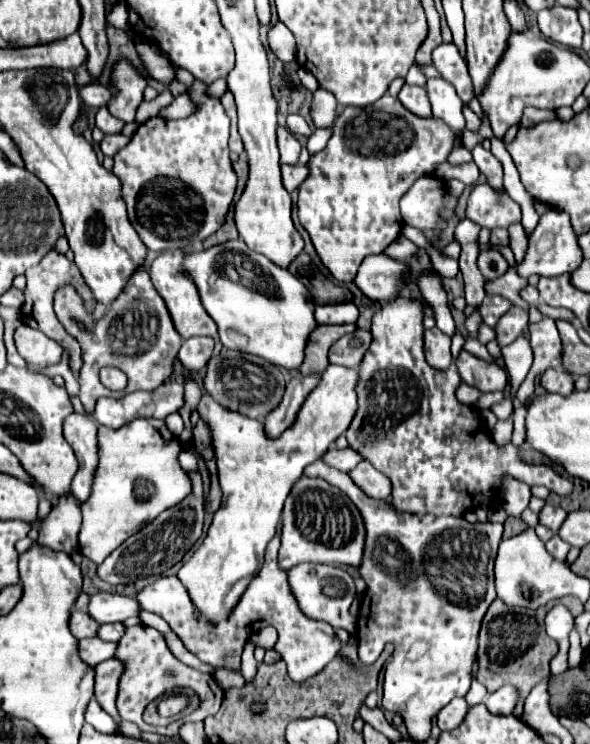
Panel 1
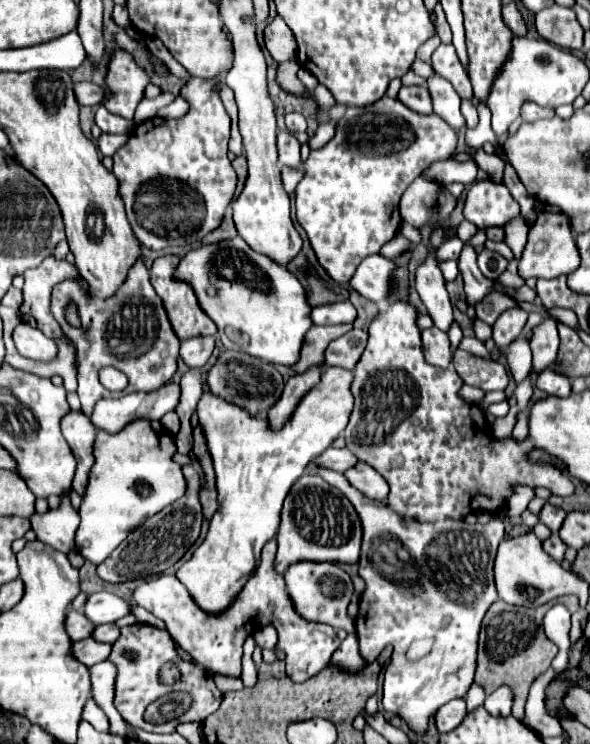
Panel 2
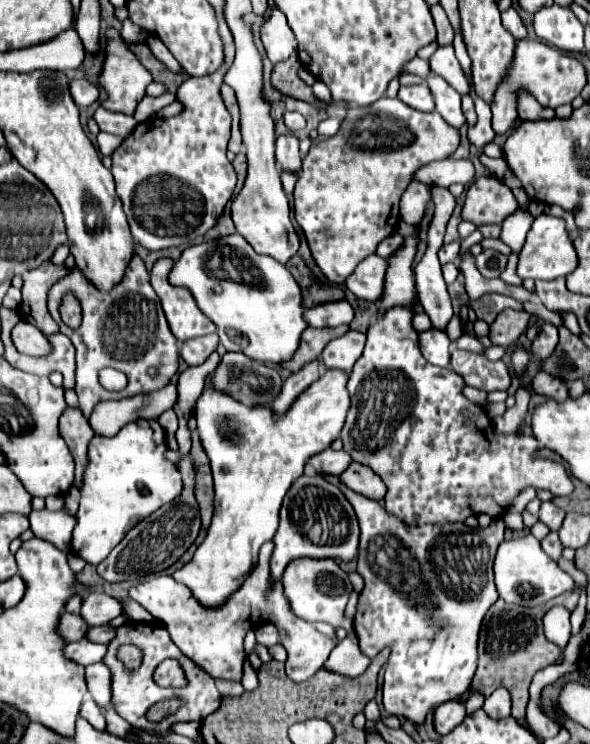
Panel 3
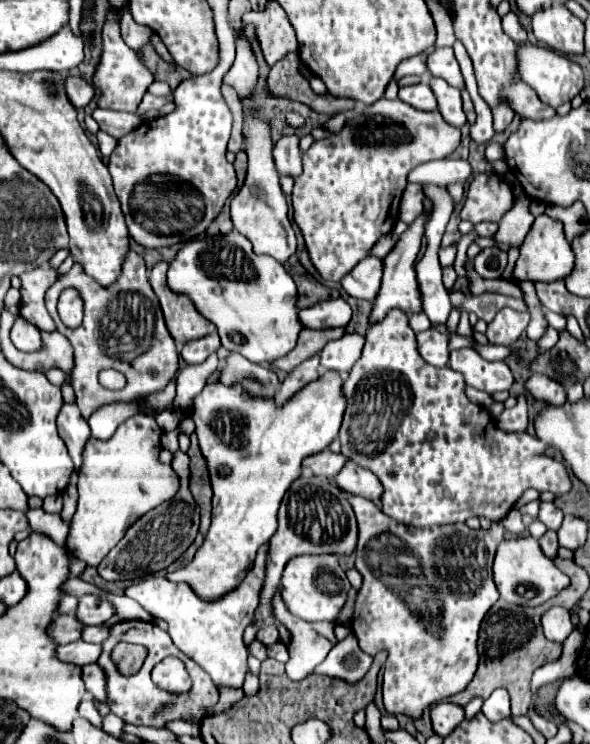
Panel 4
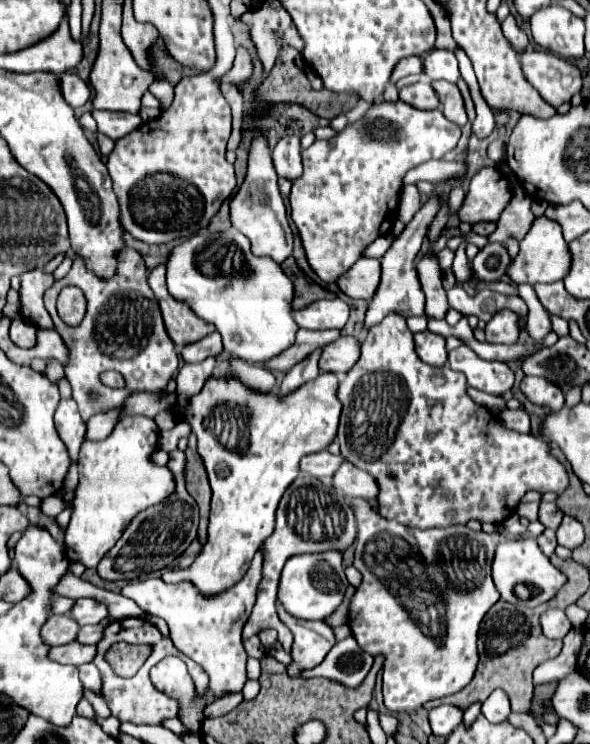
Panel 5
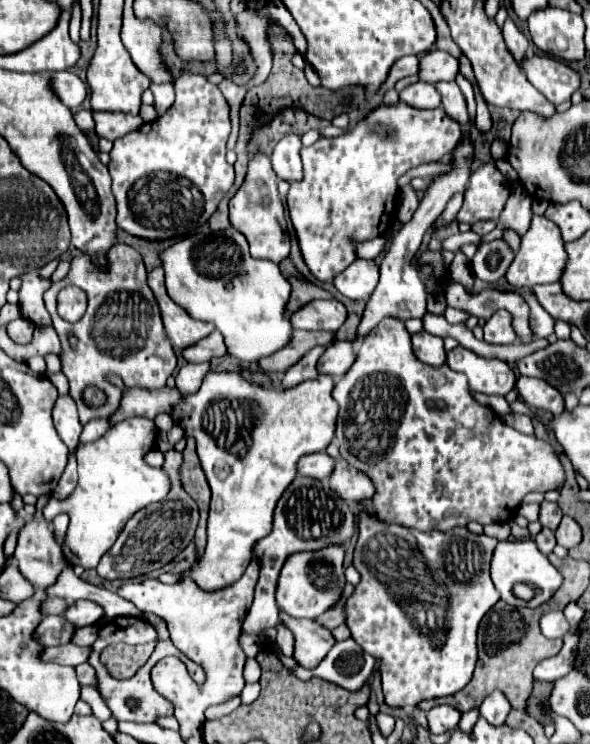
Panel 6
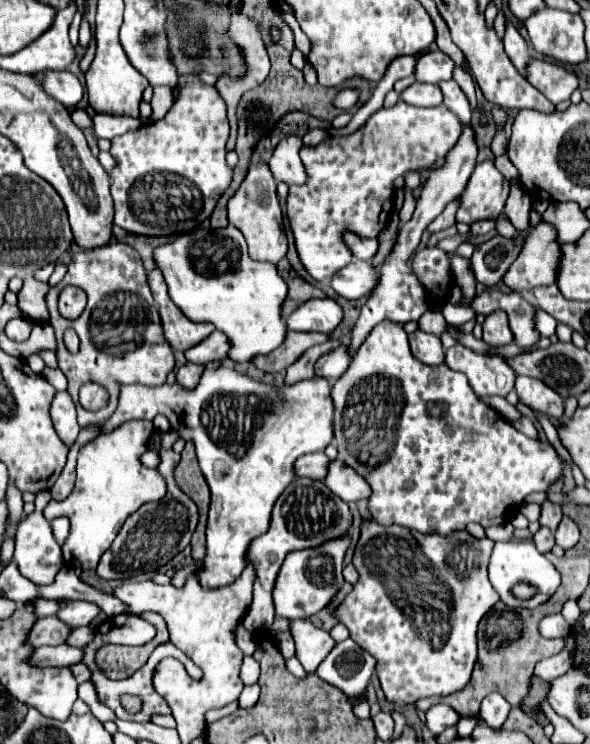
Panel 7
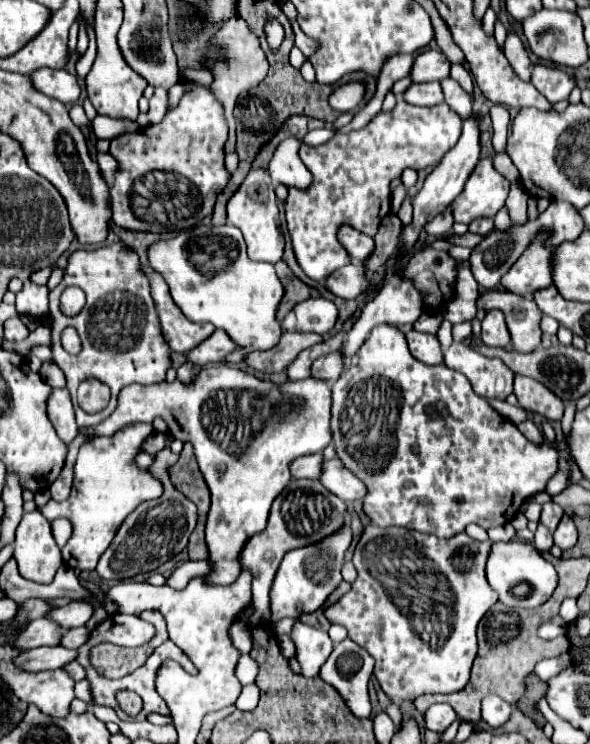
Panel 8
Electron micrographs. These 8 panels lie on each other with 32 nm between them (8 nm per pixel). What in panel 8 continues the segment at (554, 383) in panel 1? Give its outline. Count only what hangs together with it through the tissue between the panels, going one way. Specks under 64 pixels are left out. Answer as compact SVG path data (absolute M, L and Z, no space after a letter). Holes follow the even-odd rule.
M514 374L514 394L524 410L540 414L550 422L562 420L564 414L562 400L558 396L552 396L552 392L548 392L548 388L544 388L540 382Z

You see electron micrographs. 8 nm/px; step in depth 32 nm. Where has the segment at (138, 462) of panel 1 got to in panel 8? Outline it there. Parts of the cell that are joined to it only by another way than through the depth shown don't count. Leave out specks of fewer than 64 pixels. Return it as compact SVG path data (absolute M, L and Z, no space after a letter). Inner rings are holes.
M136 424L120 430L118 436L100 436L84 442L74 464L74 482L70 496L64 502L50 500L42 508L38 508L49 522L58 517L68 518L72 522L72 538L62 548L64 564L68 564L70 568L94 570L98 558L112 542L116 528L120 528L124 516L128 516L128 512L132 512L140 502L152 500L162 494L162 484L152 478L148 470L134 466L134 456L138 454L138 448L148 434L152 434L152 424ZM88 486L100 486L102 490L90 490Z

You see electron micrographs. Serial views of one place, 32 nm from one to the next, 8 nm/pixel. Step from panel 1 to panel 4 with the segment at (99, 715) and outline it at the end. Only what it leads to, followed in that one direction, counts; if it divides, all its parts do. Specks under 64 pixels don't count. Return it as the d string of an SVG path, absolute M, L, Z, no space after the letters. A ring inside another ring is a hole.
M86 698L86 700L80 702L80 706L78 706L78 714L84 716L86 720L90 720L90 722L96 724L96 726L102 724L102 716L98 714L98 710L96 710L96 706L94 706L94 702L92 702L90 698Z

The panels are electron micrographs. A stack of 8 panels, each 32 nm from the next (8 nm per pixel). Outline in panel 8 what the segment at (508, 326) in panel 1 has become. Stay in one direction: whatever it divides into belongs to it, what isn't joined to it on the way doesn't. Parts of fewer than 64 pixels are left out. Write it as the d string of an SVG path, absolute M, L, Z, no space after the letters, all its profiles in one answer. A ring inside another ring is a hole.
M488 310L482 320L482 334L480 340L486 346L510 346L508 340L508 328L504 324L504 314L500 310Z

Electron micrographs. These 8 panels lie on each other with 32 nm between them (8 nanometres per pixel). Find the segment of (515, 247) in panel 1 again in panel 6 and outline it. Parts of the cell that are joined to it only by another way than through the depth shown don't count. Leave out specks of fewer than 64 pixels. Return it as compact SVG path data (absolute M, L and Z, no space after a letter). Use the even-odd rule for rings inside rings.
M516 186L506 202L506 208L498 220L496 230L483 236L483 242L503 239L506 229L516 230L520 236L524 236L524 232L530 228L530 218L532 218L530 204L532 204L532 198L526 194L526 190L522 186Z

